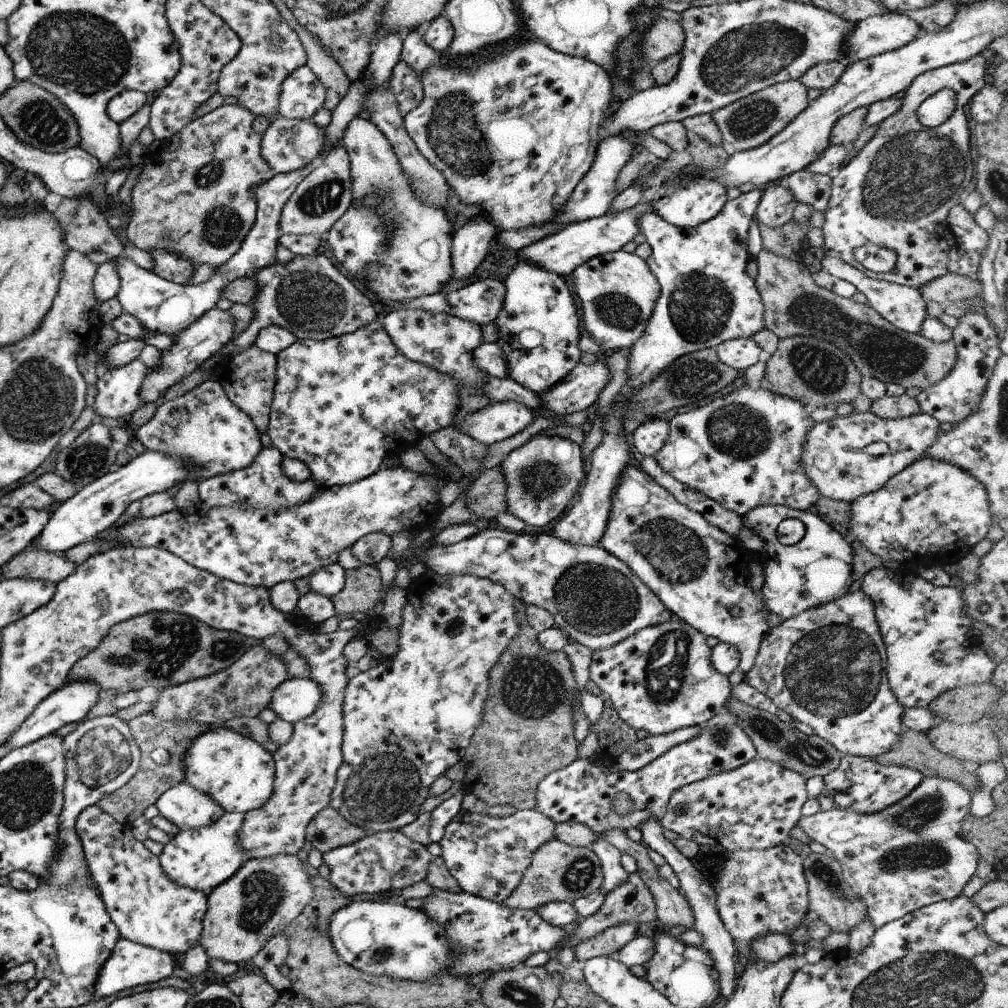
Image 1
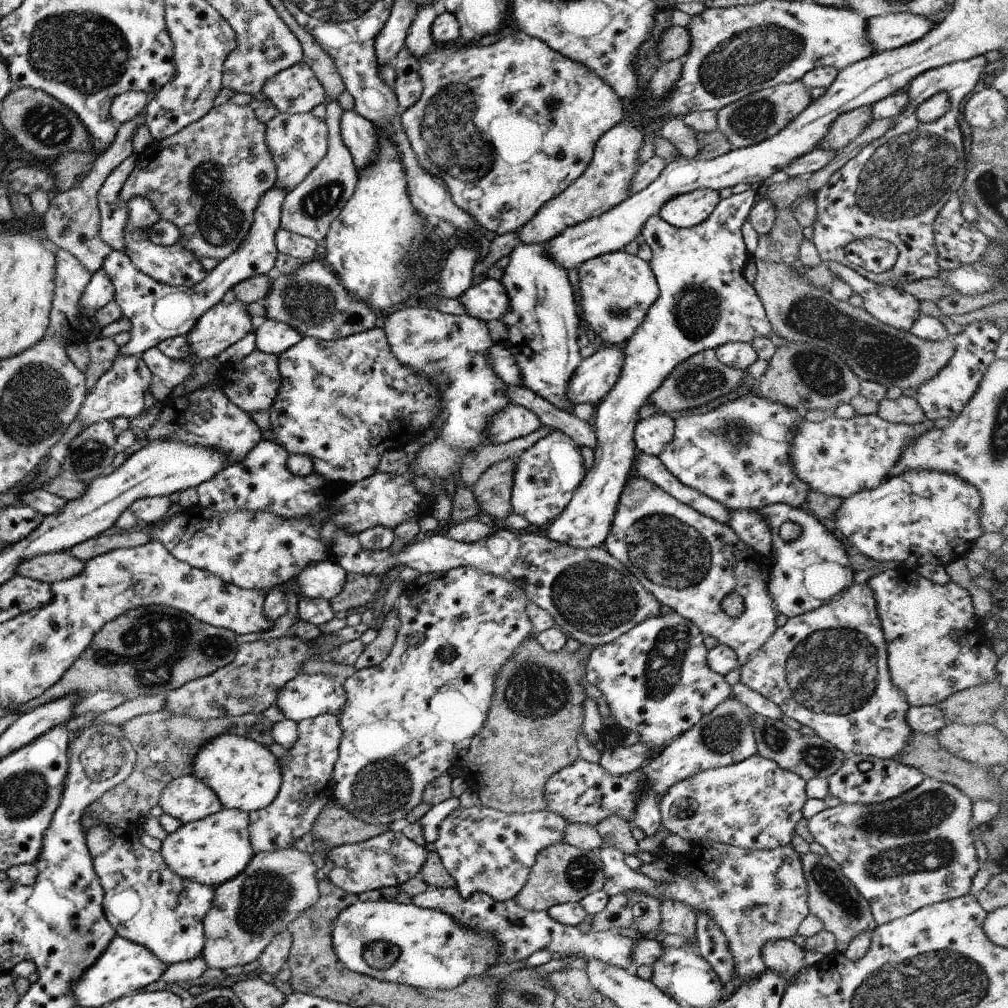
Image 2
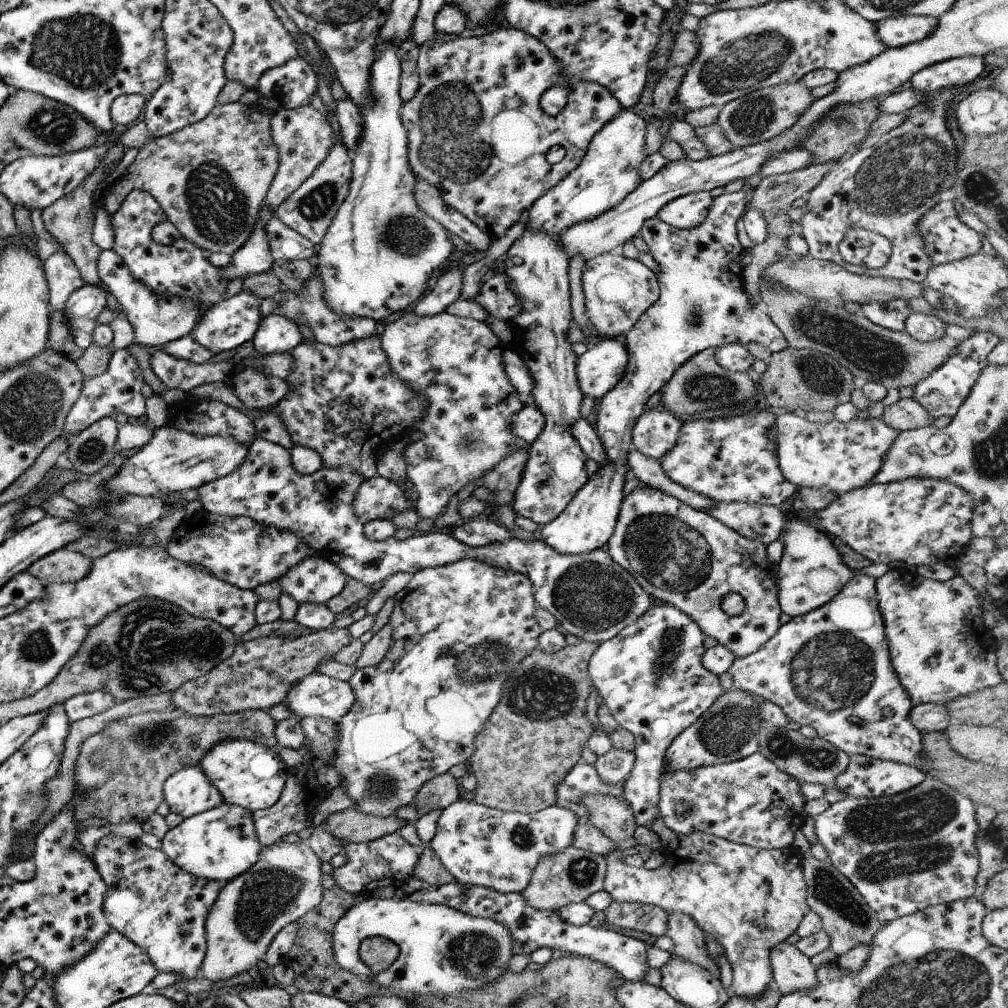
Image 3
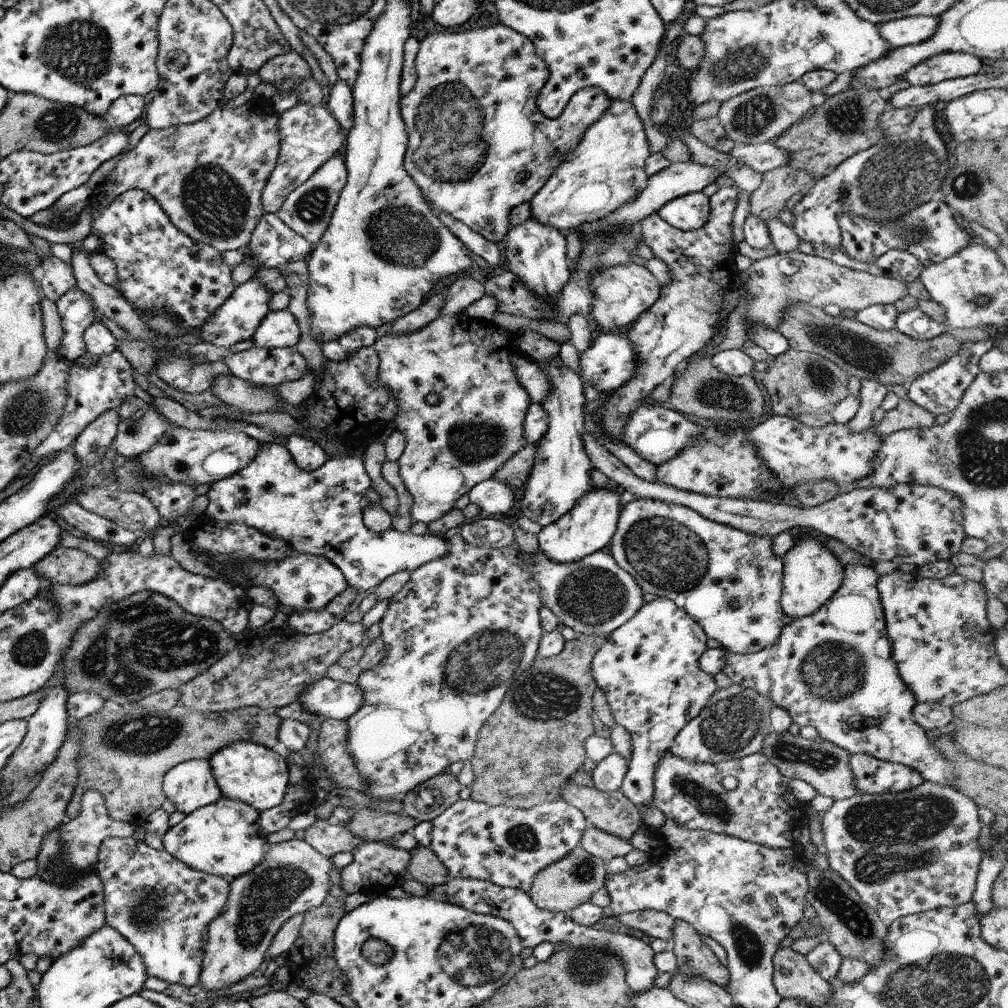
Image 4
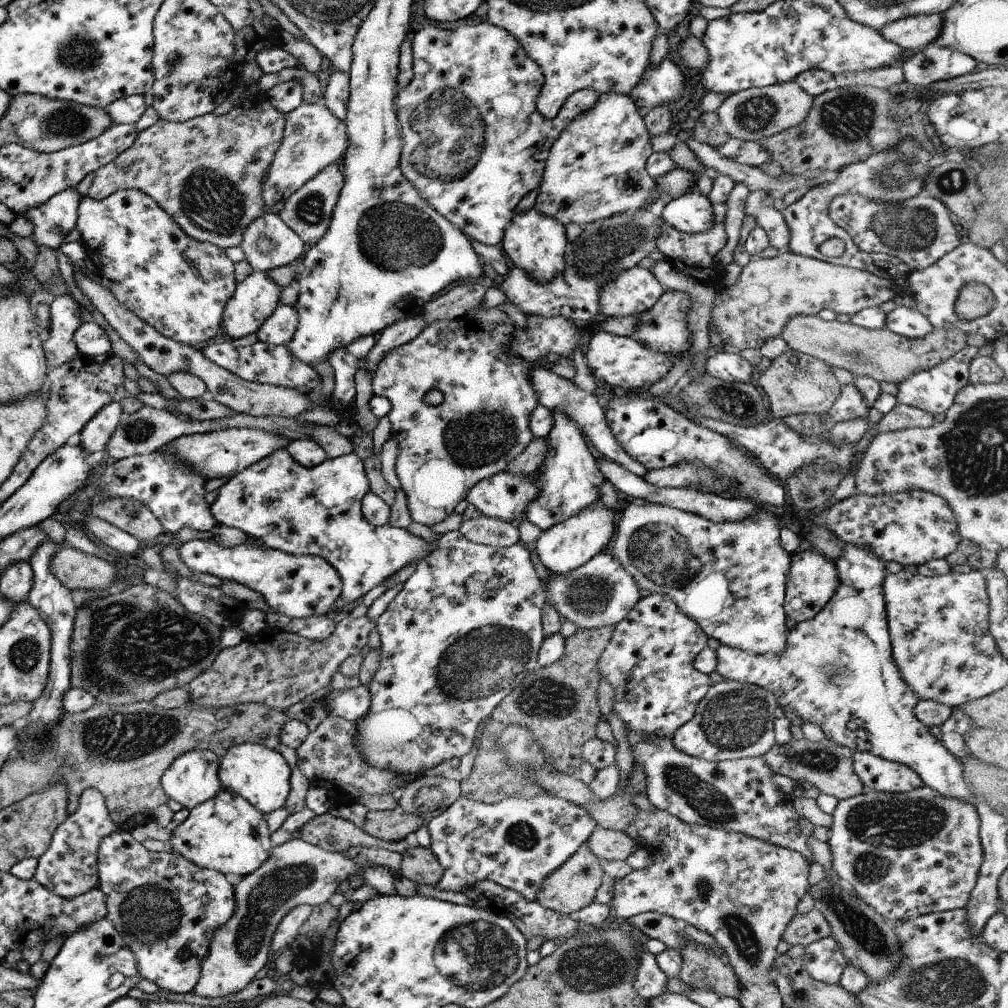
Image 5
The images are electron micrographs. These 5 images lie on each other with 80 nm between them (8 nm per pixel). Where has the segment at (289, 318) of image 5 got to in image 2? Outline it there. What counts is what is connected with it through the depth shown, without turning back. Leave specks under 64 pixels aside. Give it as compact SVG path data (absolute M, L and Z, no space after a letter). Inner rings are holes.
M264 318L255 326L255 349L273 356L279 356L284 350L297 344L298 340L301 340L300 334L279 321Z

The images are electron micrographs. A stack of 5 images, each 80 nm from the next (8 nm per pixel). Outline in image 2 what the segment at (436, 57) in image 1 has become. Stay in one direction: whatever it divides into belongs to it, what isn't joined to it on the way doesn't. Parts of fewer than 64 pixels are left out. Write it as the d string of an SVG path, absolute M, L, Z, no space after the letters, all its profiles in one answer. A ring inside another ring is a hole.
M432 4L419 8L413 22L409 25L404 38L404 49L419 60L422 56L433 52L434 40L430 35L430 26L436 17Z

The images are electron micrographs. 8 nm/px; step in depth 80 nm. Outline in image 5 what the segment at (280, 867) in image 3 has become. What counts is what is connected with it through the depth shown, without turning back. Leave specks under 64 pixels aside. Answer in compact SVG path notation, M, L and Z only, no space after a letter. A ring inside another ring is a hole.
M290 839L269 849L269 856L257 870L246 874L238 882L233 882L234 911L230 919L213 931L209 948L200 962L198 981L192 990L197 996L215 998L227 996L231 992L241 990L255 978L262 974L267 963L272 958L270 942L278 922L295 906L317 906L327 901L335 892L337 882L349 882L355 875L362 880L362 885L369 885L379 895L395 895L393 874L383 867L361 867L354 859L347 859L343 853L332 853L322 848L310 845L301 839Z

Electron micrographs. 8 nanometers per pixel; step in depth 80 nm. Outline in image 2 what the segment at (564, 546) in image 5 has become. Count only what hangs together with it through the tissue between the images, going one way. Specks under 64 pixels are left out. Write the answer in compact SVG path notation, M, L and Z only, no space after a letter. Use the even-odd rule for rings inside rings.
M752 187L739 194L721 199L713 212L695 226L682 228L667 224L658 214L650 216L642 224L640 234L651 250L648 261L649 268L658 286L658 297L648 308L641 324L621 346L623 352L622 369L611 390L594 406L595 413L595 446L592 466L586 470L583 480L573 491L569 502L561 514L547 526L547 538L573 548L588 549L599 546L608 535L618 496L624 487L631 464L634 464L632 439L633 427L637 421L637 412L646 404L645 400L662 384L666 376L692 354L707 349L716 349L725 343L749 343L756 336L766 336L777 348L783 340L771 330L766 319L764 308L756 295L752 284L743 277L743 268L750 254L746 251L742 239L741 226L746 224L746 218L757 200L759 189Z

